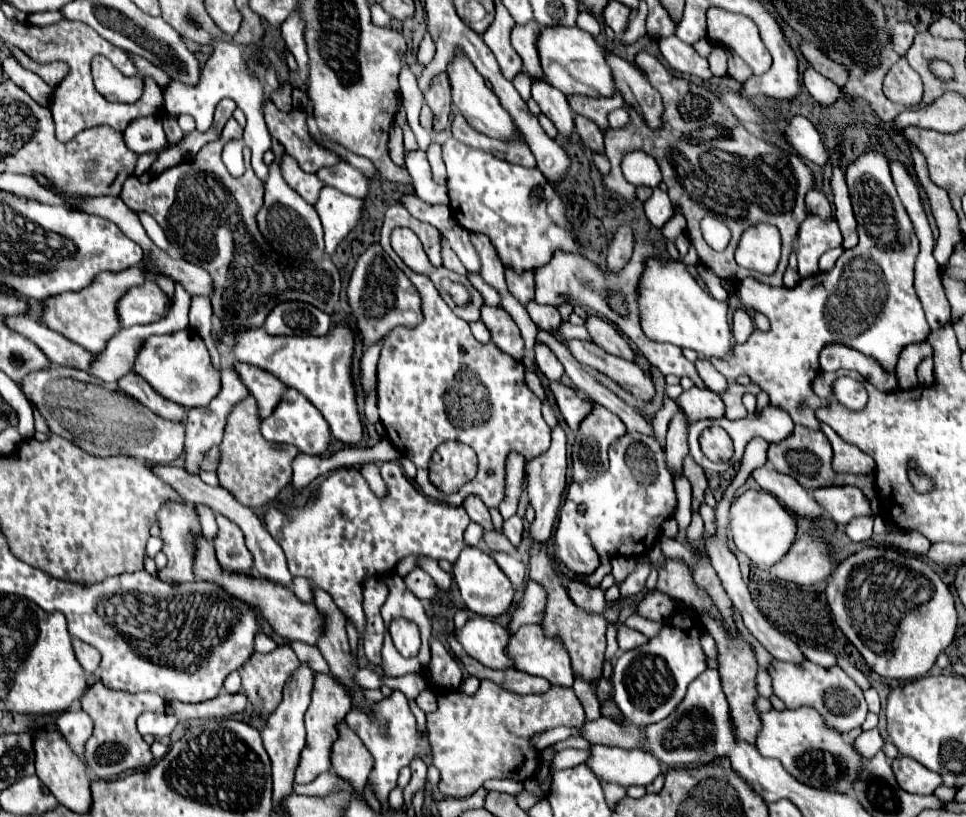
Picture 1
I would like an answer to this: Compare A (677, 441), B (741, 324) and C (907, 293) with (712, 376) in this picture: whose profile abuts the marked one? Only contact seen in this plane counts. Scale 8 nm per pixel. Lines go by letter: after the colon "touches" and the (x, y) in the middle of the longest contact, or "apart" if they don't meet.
A: apart
B: apart
C: touches (719, 371)

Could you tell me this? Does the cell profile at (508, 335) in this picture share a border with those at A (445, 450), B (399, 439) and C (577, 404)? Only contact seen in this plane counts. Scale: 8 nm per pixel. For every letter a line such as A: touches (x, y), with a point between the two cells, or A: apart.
A: apart
B: touches (504, 351)
C: apart

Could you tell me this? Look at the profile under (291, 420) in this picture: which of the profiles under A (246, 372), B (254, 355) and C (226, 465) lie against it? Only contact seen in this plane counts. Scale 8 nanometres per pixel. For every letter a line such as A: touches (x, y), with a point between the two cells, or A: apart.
A: touches (275, 406)
B: touches (314, 406)
C: touches (275, 442)

